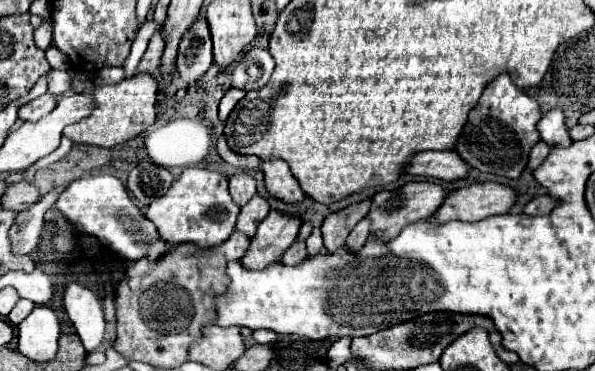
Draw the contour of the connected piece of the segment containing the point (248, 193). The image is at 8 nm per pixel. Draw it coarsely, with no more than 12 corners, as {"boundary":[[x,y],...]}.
{"boundary":[[240,172],[230,176],[230,196],[244,206],[256,194],[256,180]]}

